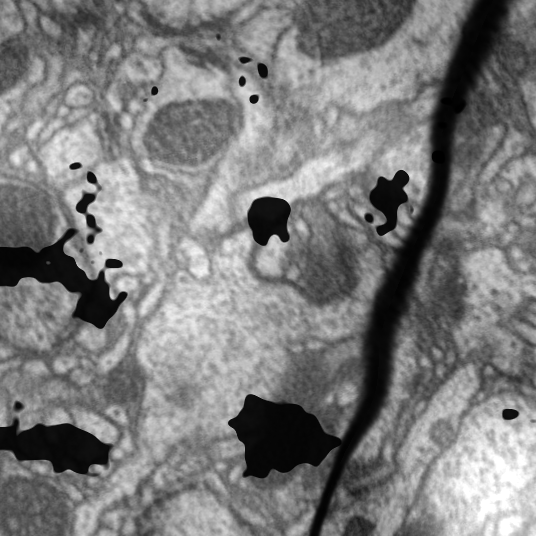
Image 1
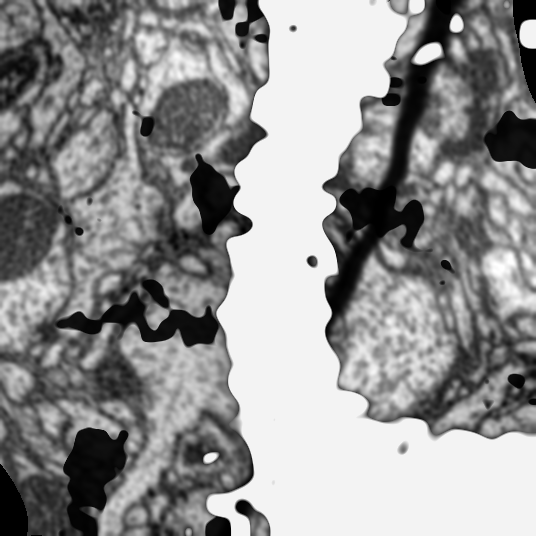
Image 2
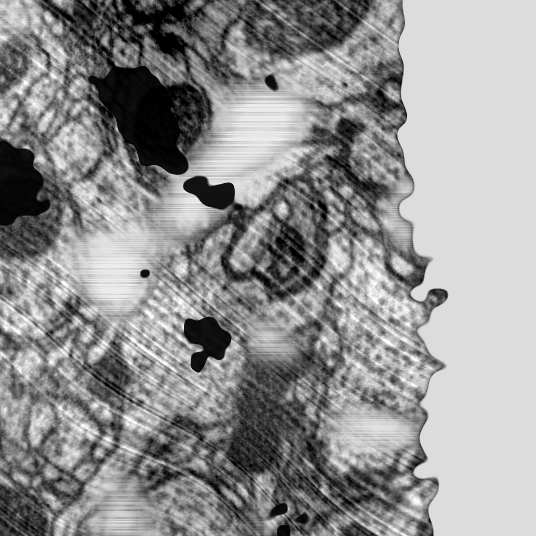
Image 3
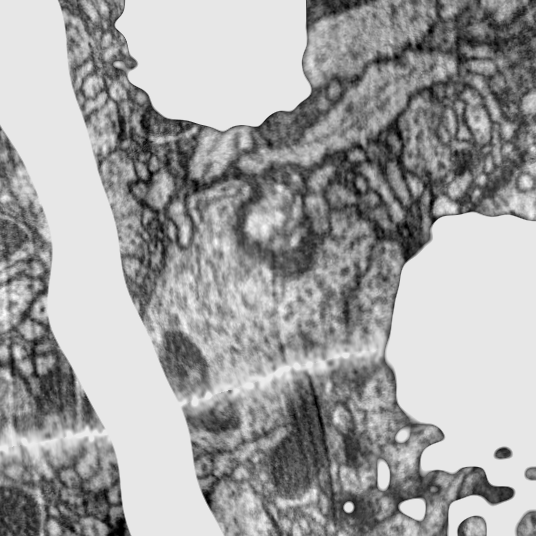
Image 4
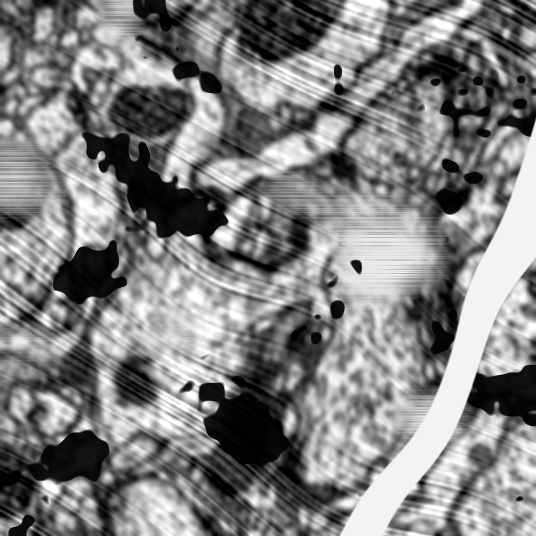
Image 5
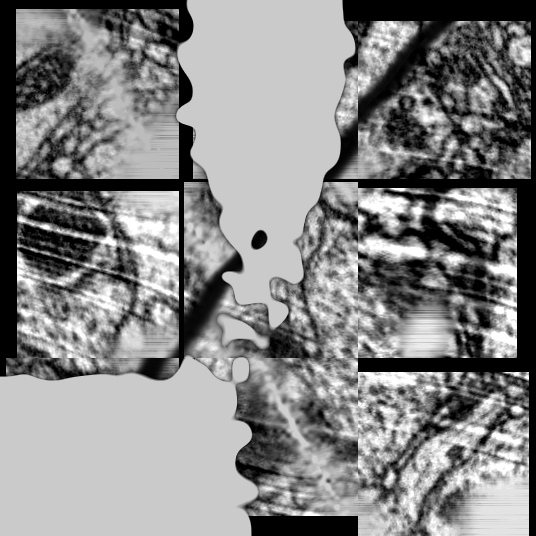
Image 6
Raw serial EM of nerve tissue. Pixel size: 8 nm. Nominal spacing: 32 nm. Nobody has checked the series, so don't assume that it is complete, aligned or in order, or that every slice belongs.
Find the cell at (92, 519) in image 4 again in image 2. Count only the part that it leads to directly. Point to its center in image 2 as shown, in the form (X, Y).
(138, 516)

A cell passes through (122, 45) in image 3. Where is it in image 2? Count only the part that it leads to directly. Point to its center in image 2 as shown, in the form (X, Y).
(151, 43)

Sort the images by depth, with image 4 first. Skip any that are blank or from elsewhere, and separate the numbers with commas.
4, 6, 5, 1, 3, 2

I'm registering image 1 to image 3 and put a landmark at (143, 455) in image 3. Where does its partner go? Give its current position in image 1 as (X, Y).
(159, 462)

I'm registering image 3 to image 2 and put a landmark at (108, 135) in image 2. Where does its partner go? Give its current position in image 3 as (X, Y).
(97, 130)

